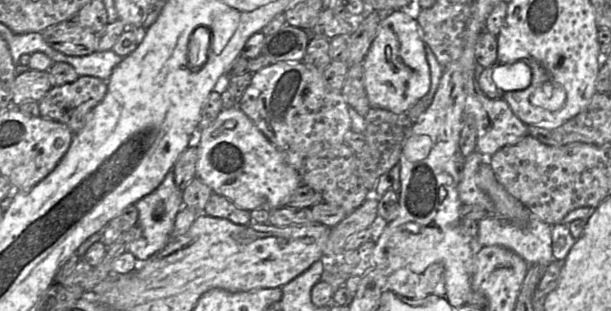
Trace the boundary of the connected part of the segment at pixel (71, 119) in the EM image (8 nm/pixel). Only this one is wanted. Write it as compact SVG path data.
M80 76L75 82L53 86L39 101L40 117L63 123L76 134L107 91L107 81L91 76Z

